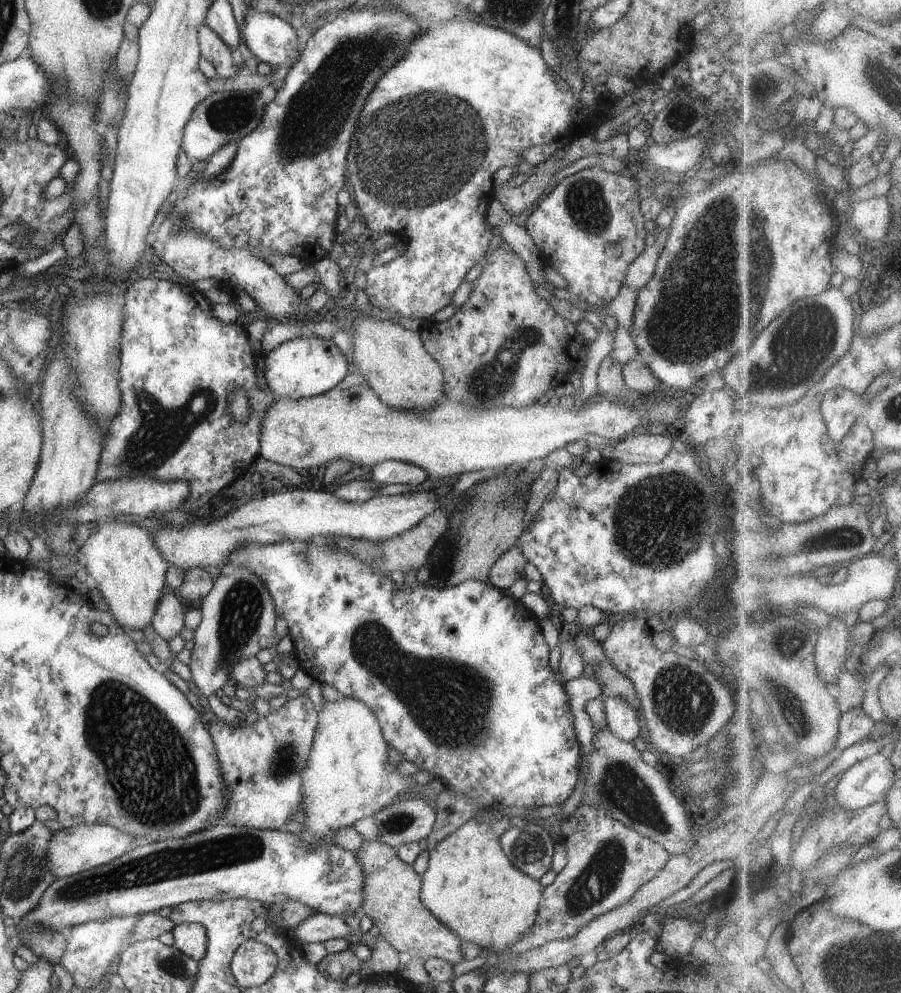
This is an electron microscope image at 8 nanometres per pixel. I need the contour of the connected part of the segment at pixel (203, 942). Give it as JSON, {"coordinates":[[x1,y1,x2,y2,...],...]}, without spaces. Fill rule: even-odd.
{"coordinates":[[181,923,172,930,173,946,194,961,200,961,206,955,207,935,204,926,199,923]]}

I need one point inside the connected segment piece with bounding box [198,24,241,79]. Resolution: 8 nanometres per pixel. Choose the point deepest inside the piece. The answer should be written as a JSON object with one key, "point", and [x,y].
{"point":[212,48]}

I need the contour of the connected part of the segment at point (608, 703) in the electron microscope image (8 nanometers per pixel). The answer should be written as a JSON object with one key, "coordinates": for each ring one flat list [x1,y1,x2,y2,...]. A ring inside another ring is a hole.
{"coordinates":[[614,696,601,697,608,730,620,740,632,743,640,734,638,710,618,696,616,698]]}

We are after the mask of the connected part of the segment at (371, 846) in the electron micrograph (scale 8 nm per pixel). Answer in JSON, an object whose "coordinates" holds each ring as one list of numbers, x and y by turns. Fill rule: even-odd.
{"coordinates":[[363,840,355,852,364,870,364,902,362,914,370,917,380,936,390,943,399,953,427,960,438,958,455,965,464,960,462,940,420,901,421,876,411,865,400,860,396,848,391,848,379,840]]}

